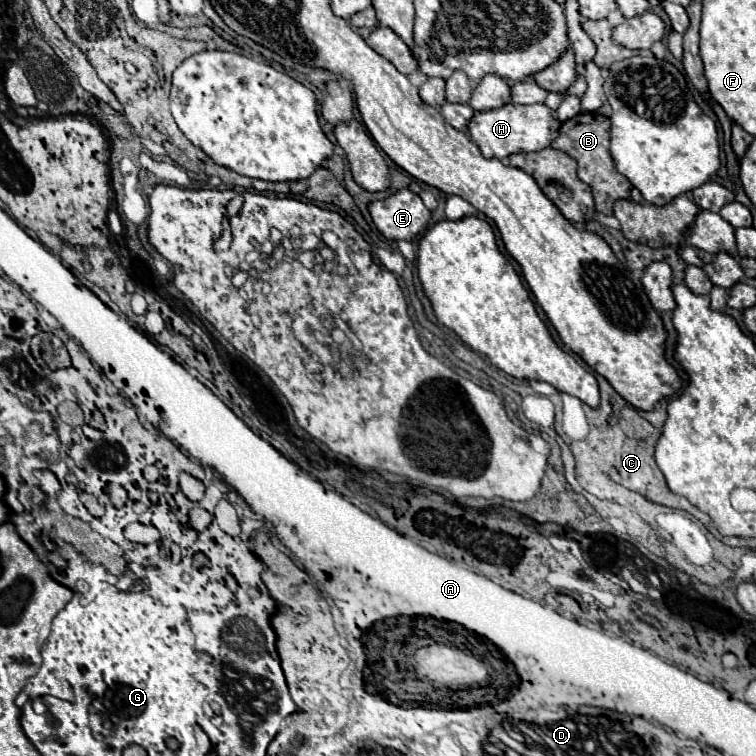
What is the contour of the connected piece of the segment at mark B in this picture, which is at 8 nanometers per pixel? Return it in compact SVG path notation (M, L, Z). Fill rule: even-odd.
M595 111L579 113L573 119L561 123L559 137L551 145L555 149L567 151L577 161L579 179L585 181L593 189L597 211L605 213L605 215L613 213L615 199L629 199L629 187L631 187L629 179L625 175L621 175L613 165L613 157L609 151L609 131L611 131L611 123L607 117L603 117Z

